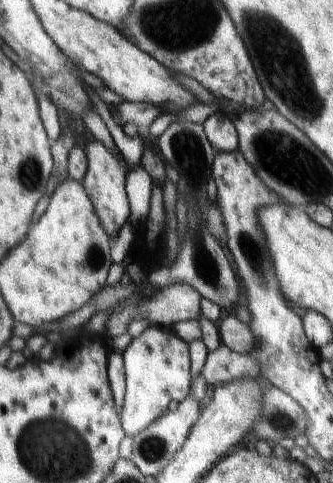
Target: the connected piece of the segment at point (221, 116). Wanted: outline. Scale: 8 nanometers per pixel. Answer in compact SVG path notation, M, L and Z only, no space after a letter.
M224 112L210 115L203 123L203 127L208 142L216 152L230 154L230 152L236 152L236 149L239 148L236 127Z

